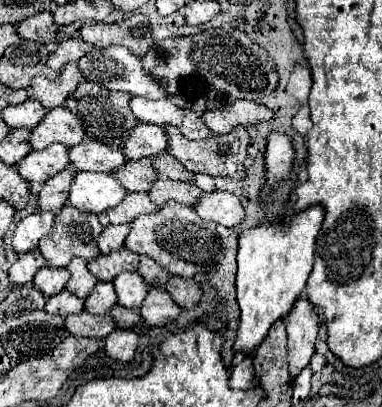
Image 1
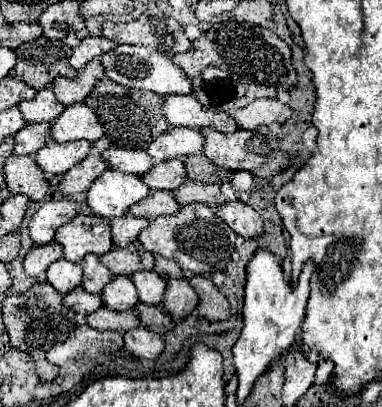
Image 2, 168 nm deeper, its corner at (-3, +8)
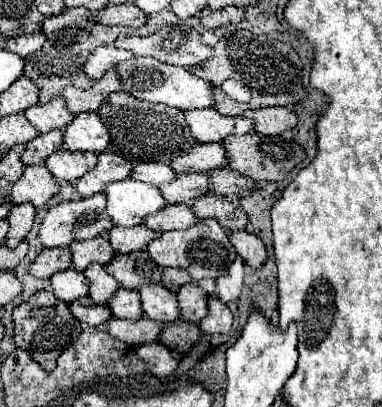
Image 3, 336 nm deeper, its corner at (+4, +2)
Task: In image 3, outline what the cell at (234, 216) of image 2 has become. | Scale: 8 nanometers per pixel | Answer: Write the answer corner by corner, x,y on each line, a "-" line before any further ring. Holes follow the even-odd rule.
233,230
229,232
229,238
237,250
237,254
243,258
243,262
251,268
261,268
267,260
265,244
247,230

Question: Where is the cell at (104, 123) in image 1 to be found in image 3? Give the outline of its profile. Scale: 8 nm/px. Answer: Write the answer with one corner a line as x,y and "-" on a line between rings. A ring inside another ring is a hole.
115,92
109,96
109,100
99,108
97,112
107,128
111,130
111,146
109,150
123,154
125,158
133,160
133,164
139,162
171,162
173,156
183,154
185,150
191,150
199,142
195,142
193,136
189,136
189,126
185,122
185,114
179,108
169,108
165,104
151,104
137,100
129,92

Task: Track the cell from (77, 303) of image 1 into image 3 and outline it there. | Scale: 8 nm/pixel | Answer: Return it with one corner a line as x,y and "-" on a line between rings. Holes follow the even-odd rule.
89,296
85,298
77,298
69,304
71,308
71,314
79,320
79,322
85,322
89,326
101,326
105,324
113,314
107,306
97,306
93,304
93,300

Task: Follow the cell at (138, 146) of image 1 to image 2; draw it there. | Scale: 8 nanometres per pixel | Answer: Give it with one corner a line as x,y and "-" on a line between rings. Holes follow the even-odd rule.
170,128
164,132
164,136
158,136
150,146
148,154
154,162
180,158
188,154
200,154
202,152
202,134
194,128

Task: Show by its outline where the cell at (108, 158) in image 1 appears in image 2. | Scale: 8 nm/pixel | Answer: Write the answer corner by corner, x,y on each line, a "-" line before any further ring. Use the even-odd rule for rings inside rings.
106,148
100,156
104,156
106,164
112,170
122,170
130,174
144,174
152,166
152,158
146,152
138,152
138,150

